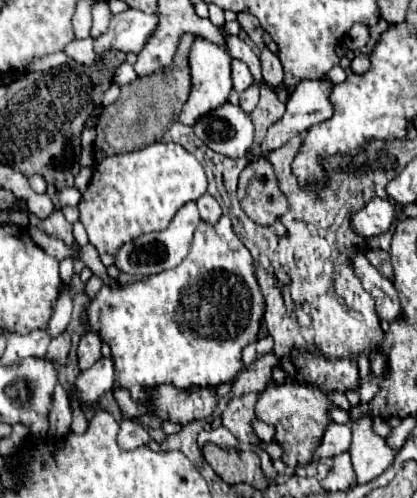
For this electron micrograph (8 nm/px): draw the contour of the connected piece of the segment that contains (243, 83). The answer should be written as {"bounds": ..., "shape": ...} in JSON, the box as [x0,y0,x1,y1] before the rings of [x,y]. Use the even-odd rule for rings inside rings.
{"bounds":[232,59,254,93],"shape":[[[238,59],[232,61],[232,81],[234,81],[234,89],[238,93],[242,93],[244,89],[248,89],[254,83],[254,77],[252,77],[252,73],[250,73],[246,63],[242,63]]]}

